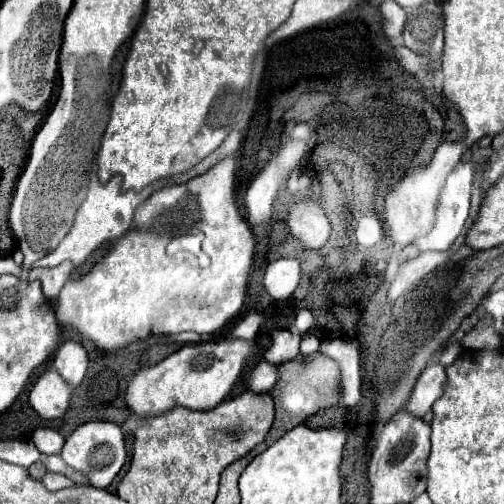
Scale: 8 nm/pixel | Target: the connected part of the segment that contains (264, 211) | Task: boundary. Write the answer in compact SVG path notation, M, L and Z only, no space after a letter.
M289 142L273 160L269 160L261 174L251 182L245 194L245 206L249 216L247 220L253 228L271 222L273 198L277 196L285 174L289 174L291 168L297 168L301 164L305 150L307 150L305 142Z

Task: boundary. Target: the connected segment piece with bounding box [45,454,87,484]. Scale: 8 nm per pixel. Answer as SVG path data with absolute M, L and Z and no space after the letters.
M57 454L47 456L45 466L47 466L49 472L59 472L59 474L65 474L67 478L71 478L71 480L77 482L77 484L87 484L87 480L83 480L81 474L75 474L75 470L71 470L69 466L65 466L65 462L61 460L61 456L57 456Z

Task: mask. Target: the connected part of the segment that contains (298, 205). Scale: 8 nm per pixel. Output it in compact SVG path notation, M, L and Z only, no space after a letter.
M295 202L287 218L289 232L301 240L303 248L321 248L329 238L329 220L313 202Z

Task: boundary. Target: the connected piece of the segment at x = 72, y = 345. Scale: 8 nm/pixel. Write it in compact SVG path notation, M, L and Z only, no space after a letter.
M69 340L57 350L57 354L53 358L53 366L59 370L59 374L63 378L67 378L69 386L79 386L85 378L89 358L87 358L85 348L79 342Z

